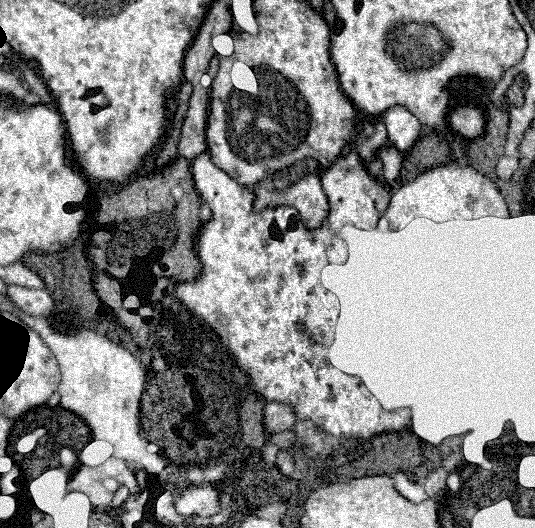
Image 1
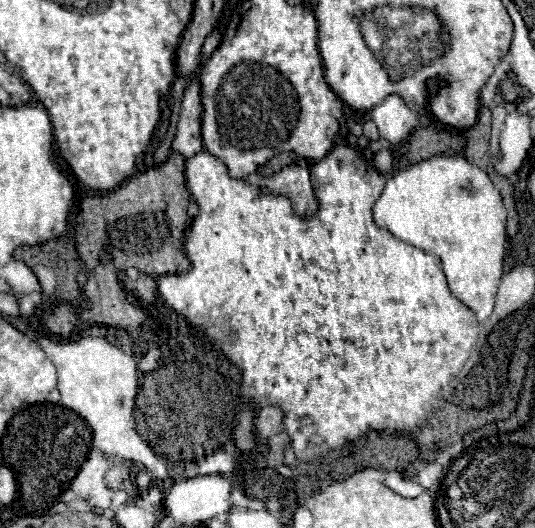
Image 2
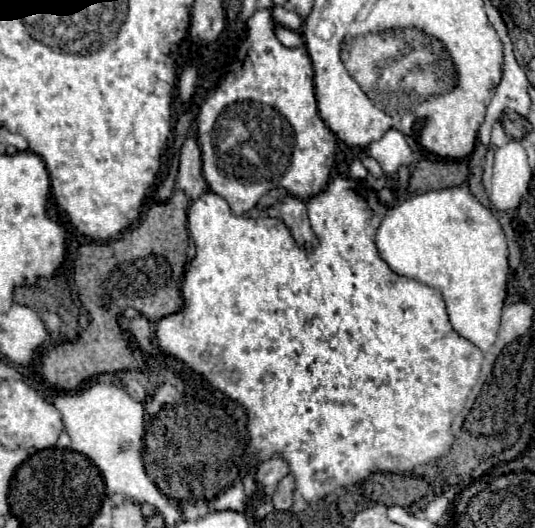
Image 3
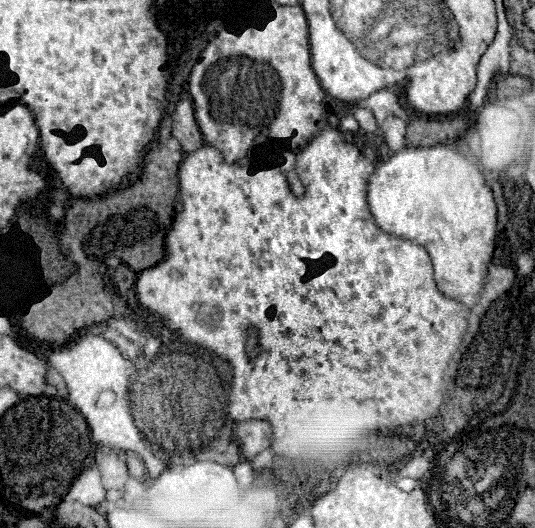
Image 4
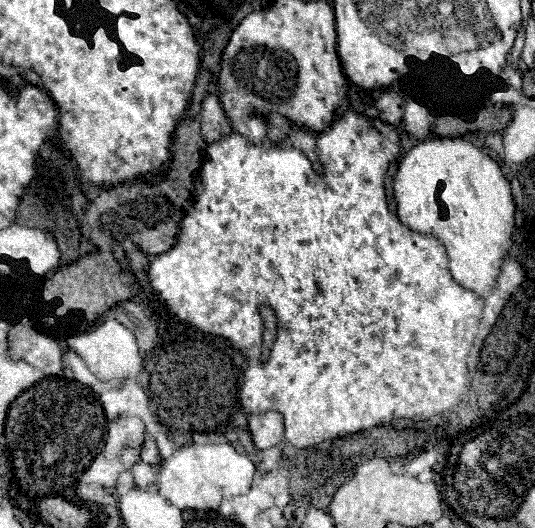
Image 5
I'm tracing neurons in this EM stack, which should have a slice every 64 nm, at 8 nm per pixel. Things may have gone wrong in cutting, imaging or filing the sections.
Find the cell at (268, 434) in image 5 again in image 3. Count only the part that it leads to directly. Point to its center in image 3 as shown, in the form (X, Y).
(268, 475)

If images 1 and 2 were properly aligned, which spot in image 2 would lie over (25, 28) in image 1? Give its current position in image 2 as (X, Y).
(13, 28)

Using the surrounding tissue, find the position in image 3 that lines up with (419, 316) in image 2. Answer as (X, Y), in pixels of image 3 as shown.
(424, 347)

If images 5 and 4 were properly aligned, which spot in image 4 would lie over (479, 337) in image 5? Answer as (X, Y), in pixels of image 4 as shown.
(462, 347)

